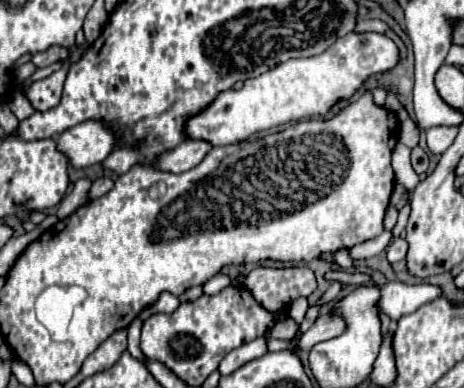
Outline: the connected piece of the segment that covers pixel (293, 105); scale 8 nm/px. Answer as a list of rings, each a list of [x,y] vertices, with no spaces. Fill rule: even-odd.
[[[350,32],[322,54],[288,60],[264,76],[246,80],[242,90],[222,92],[204,112],[186,122],[186,136],[208,140],[212,146],[228,146],[288,122],[326,116],[338,100],[352,98],[370,76],[390,72],[398,62],[400,50],[386,34]]]

